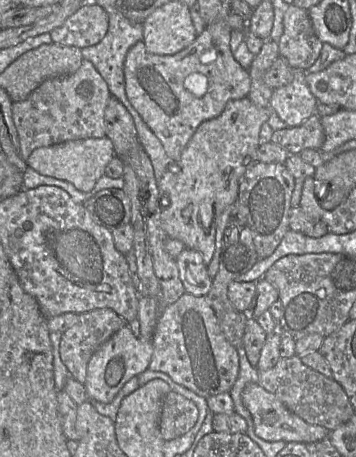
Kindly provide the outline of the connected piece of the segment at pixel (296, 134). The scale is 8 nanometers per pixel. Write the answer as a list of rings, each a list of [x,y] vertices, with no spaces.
[[[315,114],[296,127],[275,130],[271,142],[280,145],[291,154],[299,154],[304,149],[320,150],[325,142],[321,115]]]

